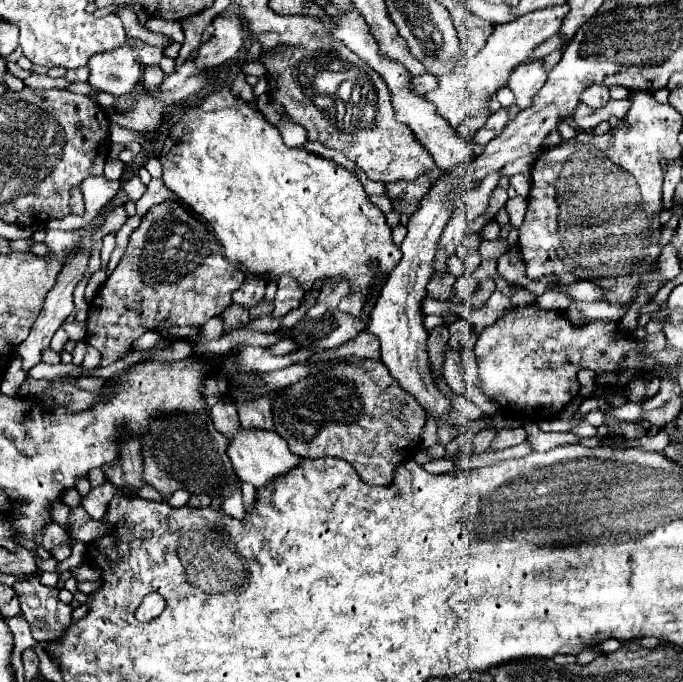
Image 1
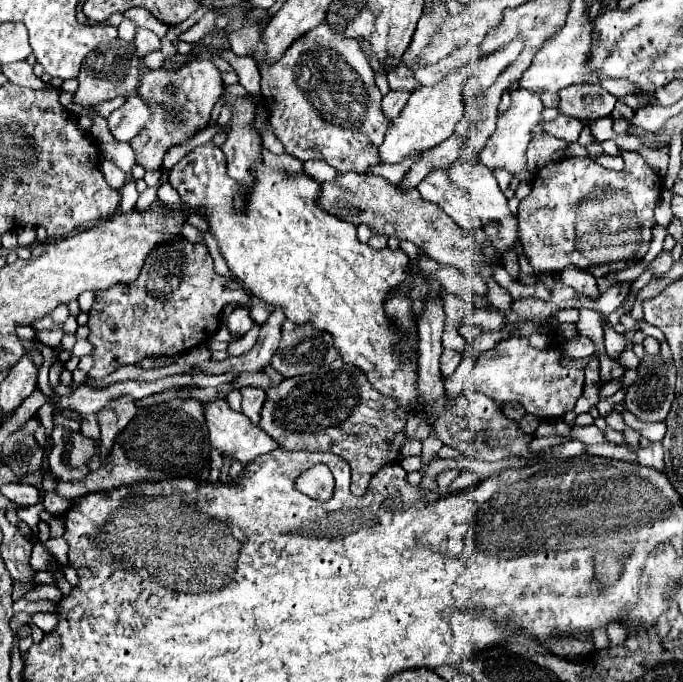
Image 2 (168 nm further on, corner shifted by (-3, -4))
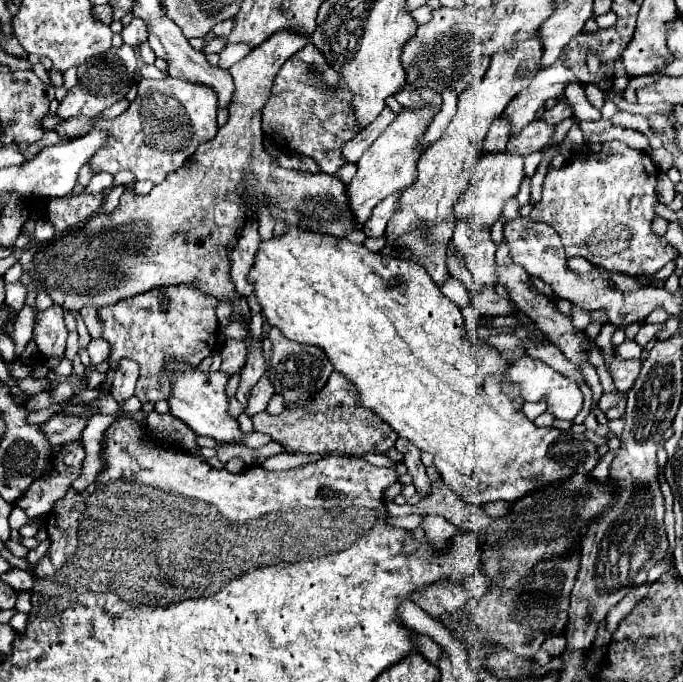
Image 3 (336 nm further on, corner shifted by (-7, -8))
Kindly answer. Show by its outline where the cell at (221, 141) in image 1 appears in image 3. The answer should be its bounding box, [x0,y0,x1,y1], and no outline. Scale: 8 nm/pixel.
[249,226,599,506]

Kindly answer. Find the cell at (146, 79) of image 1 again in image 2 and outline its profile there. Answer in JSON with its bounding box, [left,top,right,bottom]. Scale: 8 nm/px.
[143,50,165,70]

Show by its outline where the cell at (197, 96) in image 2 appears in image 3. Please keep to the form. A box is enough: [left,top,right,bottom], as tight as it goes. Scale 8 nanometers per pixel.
[91,80,217,184]

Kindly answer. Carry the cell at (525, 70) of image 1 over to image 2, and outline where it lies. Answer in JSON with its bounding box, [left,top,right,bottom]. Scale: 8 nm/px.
[479,90,543,176]

